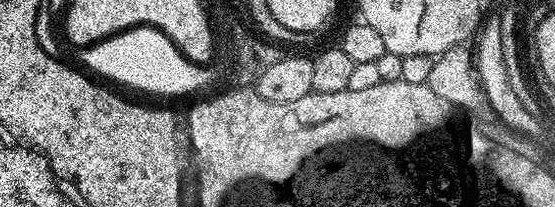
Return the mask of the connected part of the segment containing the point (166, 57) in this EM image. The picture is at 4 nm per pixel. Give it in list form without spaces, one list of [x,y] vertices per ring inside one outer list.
[[[136,26],[121,34],[112,34],[110,38],[104,38],[102,42],[86,47],[82,54],[82,65],[92,75],[100,74],[95,75],[100,79],[112,78],[123,86],[144,90],[147,94],[191,94],[207,82],[207,74],[203,71],[206,69],[198,62],[189,61],[154,26]]]

